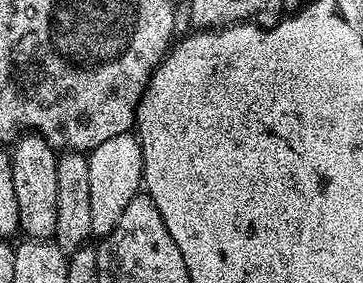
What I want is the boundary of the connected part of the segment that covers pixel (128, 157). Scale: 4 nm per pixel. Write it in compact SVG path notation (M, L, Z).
M136 134L120 135L103 141L103 145L94 147L88 152L87 177L91 188L91 229L93 235L104 237L119 225L119 217L123 217L123 209L131 205L131 201L143 187L143 155L141 140Z

